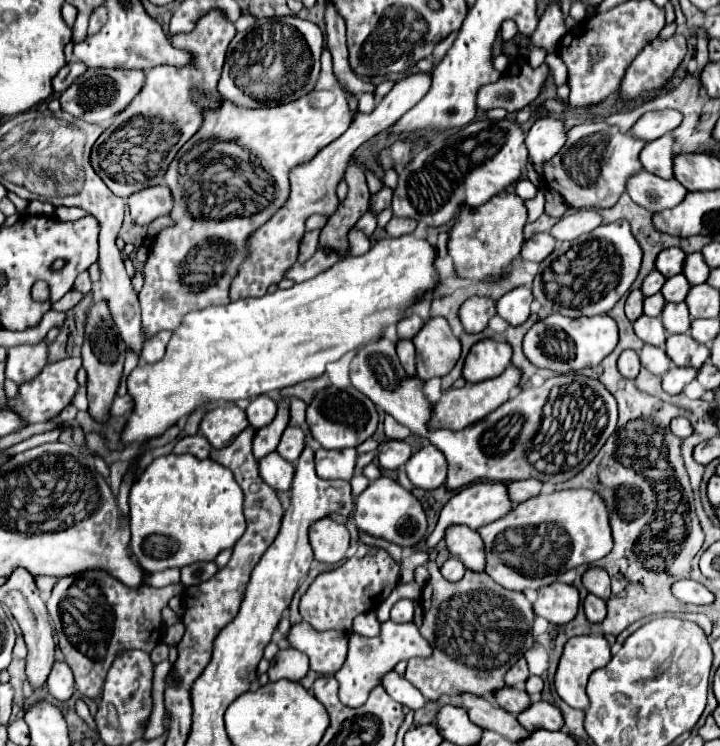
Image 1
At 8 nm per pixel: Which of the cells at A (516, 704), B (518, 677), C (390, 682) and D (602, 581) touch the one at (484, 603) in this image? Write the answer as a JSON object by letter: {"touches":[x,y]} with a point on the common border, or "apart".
{"A":{"touches":[498,691]},"B":{"touches":[508,670]},"C":{"touches":[416,688]},"D":"apart"}

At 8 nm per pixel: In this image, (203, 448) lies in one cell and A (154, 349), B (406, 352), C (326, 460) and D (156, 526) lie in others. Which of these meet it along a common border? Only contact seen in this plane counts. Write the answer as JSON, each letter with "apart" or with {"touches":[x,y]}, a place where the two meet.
{"A":"apart","B":"apart","C":"apart","D":{"touches":[191,455]}}

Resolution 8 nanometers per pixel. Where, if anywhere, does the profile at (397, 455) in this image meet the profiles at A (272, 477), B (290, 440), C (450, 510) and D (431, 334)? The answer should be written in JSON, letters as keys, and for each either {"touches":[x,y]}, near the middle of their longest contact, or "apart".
{"A":"apart","B":"apart","C":"apart","D":"apart"}

